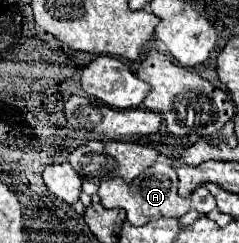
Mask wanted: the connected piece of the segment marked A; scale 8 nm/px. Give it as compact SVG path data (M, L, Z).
M156 162L146 172L142 172L142 178L134 178L132 182L124 182L122 178L102 180L98 194L100 194L100 202L104 208L124 208L126 220L132 226L142 226L158 218L180 218L188 210L198 210L202 214L208 214L210 210L216 208L214 196L204 186L194 190L190 198L180 198L176 192L176 182L178 182L176 170L166 162Z

